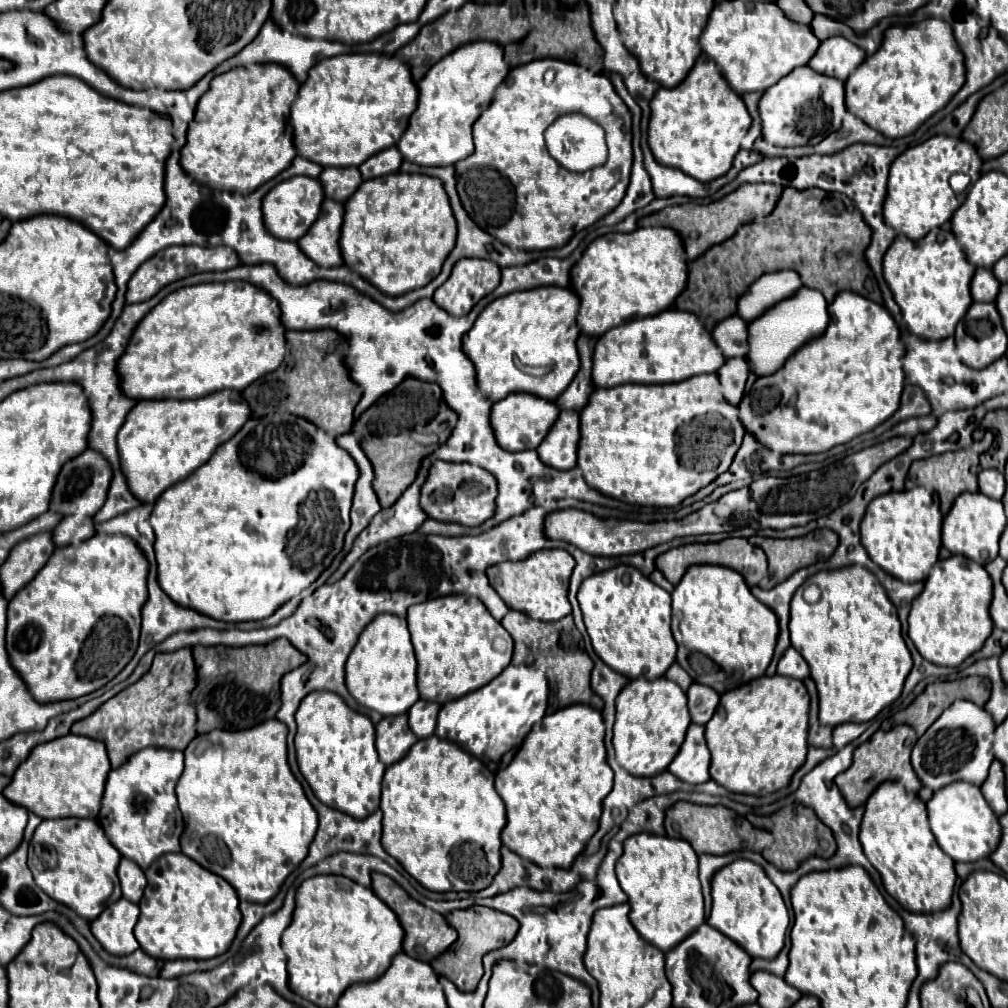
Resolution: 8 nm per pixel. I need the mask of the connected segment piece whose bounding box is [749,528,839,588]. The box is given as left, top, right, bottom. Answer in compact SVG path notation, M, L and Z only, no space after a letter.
M815 530L807 536L801 538L791 538L791 540L775 540L775 538L763 538L763 536L751 536L749 542L753 542L755 546L761 546L763 552L767 554L769 560L769 576L765 576L765 580L761 580L761 588L773 588L777 584L781 584L783 580L787 580L793 572L815 564L819 558L823 556L831 556L835 552L835 548L839 546L839 536L833 530Z

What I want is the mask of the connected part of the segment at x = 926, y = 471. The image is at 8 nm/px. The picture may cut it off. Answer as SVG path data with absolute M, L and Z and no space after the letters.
M985 434L985 438L981 442L973 442L969 448L959 450L959 452L945 452L941 456L933 456L933 458L925 458L925 460L917 460L913 462L909 476L913 476L915 484L921 484L925 488L931 488L939 494L941 498L941 510L943 514L949 512L953 500L961 494L961 492L977 492L977 476L979 476L979 456L991 446L993 442L993 434Z

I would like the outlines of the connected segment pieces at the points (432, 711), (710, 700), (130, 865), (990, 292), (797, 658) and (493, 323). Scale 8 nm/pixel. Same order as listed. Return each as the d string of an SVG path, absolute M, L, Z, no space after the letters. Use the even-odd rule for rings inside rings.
M419 700L417 704L413 704L409 708L409 712L407 712L409 726L411 726L413 734L417 734L417 738L433 736L435 724L437 724L437 712L439 712L439 704L427 702L427 700Z
M691 684L691 688L687 690L687 700L689 700L689 716L691 716L691 722L705 726L709 722L709 718L717 710L719 694L713 692L709 686Z
M123 858L119 868L117 868L117 874L119 874L119 880L121 880L123 898L133 902L133 904L139 904L139 900L143 896L143 890L147 886L145 874L141 872L141 868L135 862Z
M977 270L971 280L973 302L993 302L999 292L999 284L991 270Z
M789 648L777 664L777 674L797 678L797 680L805 680L805 678L809 678L809 666L795 648Z
M555 286L513 292L487 304L473 328L463 336L463 350L475 366L477 386L485 390L491 402L499 402L517 392L555 400L579 370L575 348L579 328L575 324L575 316L577 296L569 288ZM515 358L525 366L547 366L551 370L545 376L531 376L515 366Z

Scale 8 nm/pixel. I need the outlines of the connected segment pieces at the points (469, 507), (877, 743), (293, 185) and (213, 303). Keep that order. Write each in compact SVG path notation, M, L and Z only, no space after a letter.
M437 460L429 468L427 482L421 486L421 510L437 522L457 522L463 526L479 526L495 512L497 484L495 478L471 464L451 464Z
M897 726L897 728L889 730L889 732L877 732L865 744L861 744L853 752L851 768L835 778L835 782L837 782L843 798L847 800L847 804L851 808L863 806L867 802L867 798L871 796L871 792L879 784L883 784L885 780L899 782L905 788L909 788L911 792L919 792L921 782L917 780L917 776L915 776L915 772L911 768L911 762L909 762L909 754L911 754L911 748L913 748L915 740L917 740L917 734L909 726Z
M293 176L281 184L277 184L265 198L263 198L263 222L269 234L273 234L279 240L289 240L295 242L299 240L309 226L315 222L319 208L323 202L323 190L321 182L317 178L307 178L307 176Z
M211 282L211 284L187 286L187 288L175 290L169 296L165 296L133 330L125 352L117 360L117 374L121 378L121 392L125 396L137 400L137 402L139 400L167 400L167 398L171 398L171 400L195 400L195 398L209 396L209 394L219 392L219 390L243 390L243 388L247 388L257 378L277 370L277 366L285 358L285 352L287 352L287 348L285 348L285 328L279 320L279 308L277 308L277 302L267 292L251 286L249 282Z

